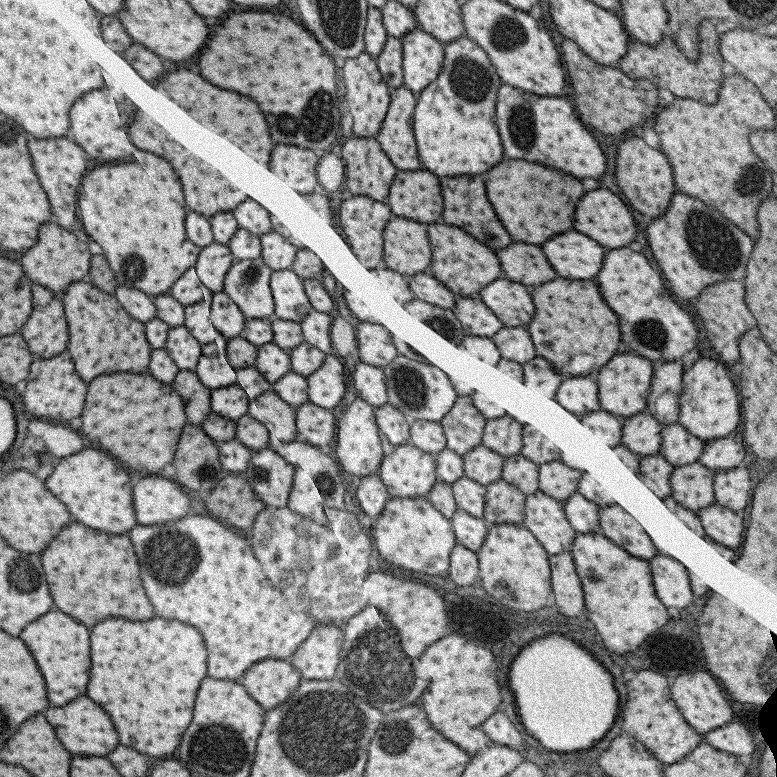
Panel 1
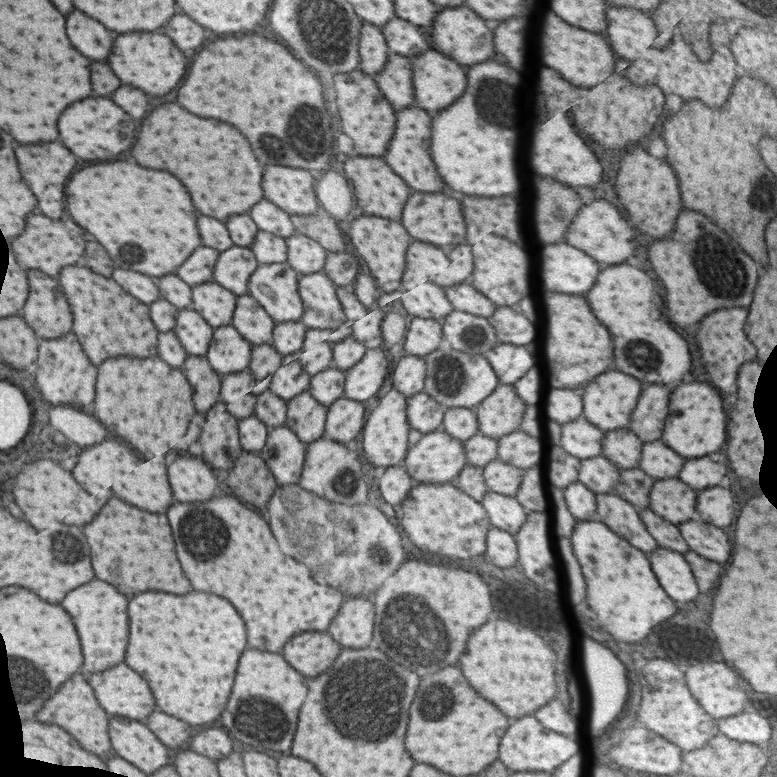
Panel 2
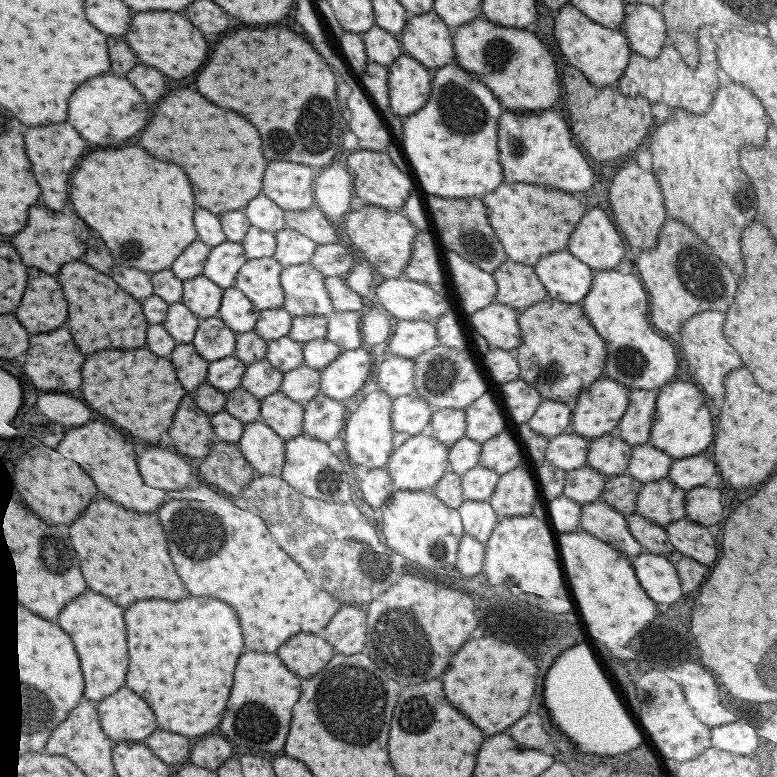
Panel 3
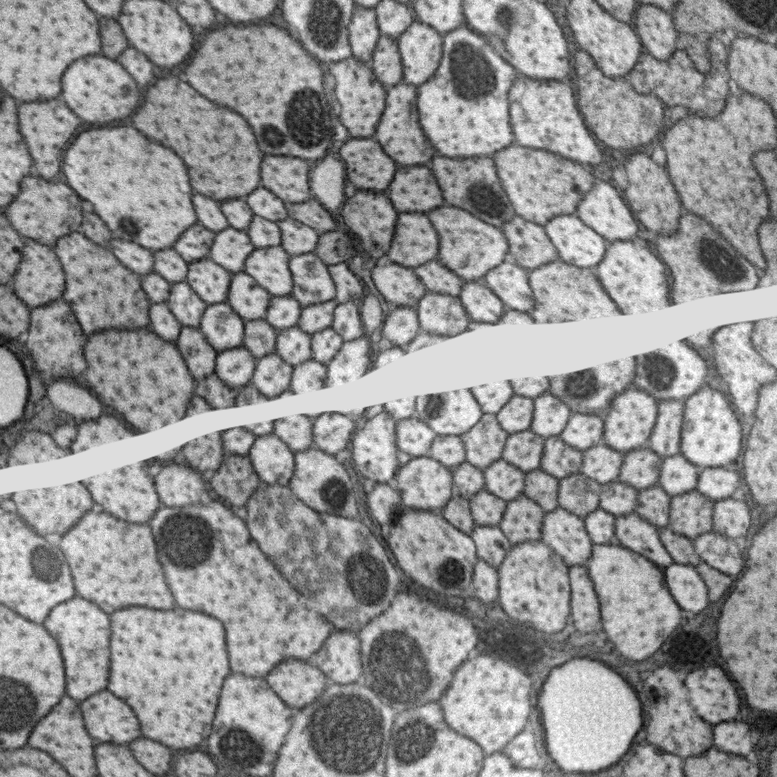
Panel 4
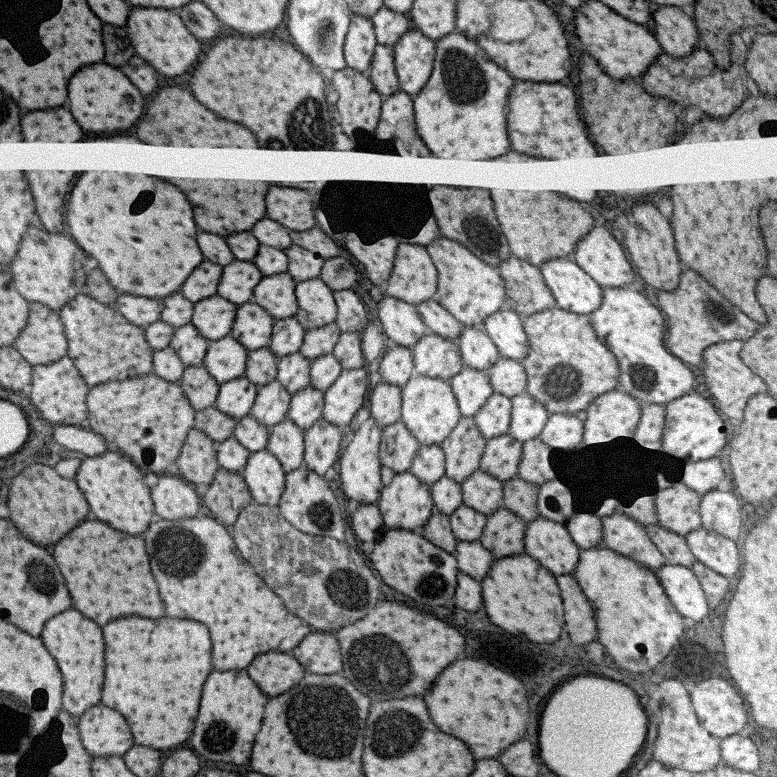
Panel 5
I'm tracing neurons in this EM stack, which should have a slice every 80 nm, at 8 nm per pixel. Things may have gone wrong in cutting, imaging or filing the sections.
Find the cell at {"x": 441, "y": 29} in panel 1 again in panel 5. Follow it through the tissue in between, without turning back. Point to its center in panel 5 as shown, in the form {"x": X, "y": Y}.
{"x": 433, "y": 12}

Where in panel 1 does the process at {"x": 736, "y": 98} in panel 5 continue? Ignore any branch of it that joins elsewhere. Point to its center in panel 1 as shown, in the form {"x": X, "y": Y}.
{"x": 662, "y": 65}

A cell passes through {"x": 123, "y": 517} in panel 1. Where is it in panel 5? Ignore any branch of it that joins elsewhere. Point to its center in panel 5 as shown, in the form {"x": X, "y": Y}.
{"x": 114, "y": 490}

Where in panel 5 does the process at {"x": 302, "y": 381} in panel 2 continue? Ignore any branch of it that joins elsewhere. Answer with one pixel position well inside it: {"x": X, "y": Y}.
{"x": 272, "y": 403}

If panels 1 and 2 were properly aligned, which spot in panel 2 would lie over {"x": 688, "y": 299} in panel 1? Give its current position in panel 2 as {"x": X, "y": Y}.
{"x": 684, "y": 323}

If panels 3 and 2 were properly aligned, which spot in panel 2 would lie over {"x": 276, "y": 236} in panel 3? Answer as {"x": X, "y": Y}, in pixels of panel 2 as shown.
{"x": 288, "y": 241}

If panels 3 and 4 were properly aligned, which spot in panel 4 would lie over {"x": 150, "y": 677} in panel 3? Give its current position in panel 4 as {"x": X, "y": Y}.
{"x": 131, "y": 682}

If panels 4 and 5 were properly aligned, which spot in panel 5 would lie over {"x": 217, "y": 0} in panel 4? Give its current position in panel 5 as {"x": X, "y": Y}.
{"x": 220, "y": 10}

